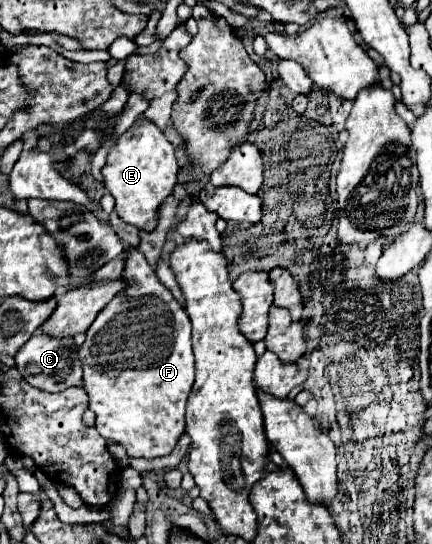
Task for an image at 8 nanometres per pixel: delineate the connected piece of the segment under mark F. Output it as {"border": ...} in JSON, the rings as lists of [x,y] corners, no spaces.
{"border":[[[126,249],[124,251],[126,259],[124,259],[124,273],[122,273],[122,281],[126,283],[126,289],[120,291],[100,313],[98,317],[94,319],[94,323],[90,325],[90,329],[86,331],[86,341],[80,349],[80,361],[82,361],[82,369],[84,369],[84,375],[82,375],[82,387],[84,391],[88,393],[90,397],[90,409],[96,413],[96,431],[108,439],[108,441],[114,441],[118,445],[122,445],[126,449],[126,453],[130,457],[144,457],[144,459],[154,459],[154,457],[164,457],[164,455],[170,455],[172,449],[176,447],[180,435],[184,433],[184,413],[186,413],[186,399],[190,395],[190,389],[192,389],[192,383],[194,383],[194,355],[192,355],[192,341],[190,341],[190,321],[188,321],[188,315],[184,311],[184,307],[174,299],[174,295],[170,293],[168,287],[164,287],[160,283],[160,279],[156,277],[154,269],[148,265],[148,261],[144,259],[144,255],[138,251],[138,249]]]}

